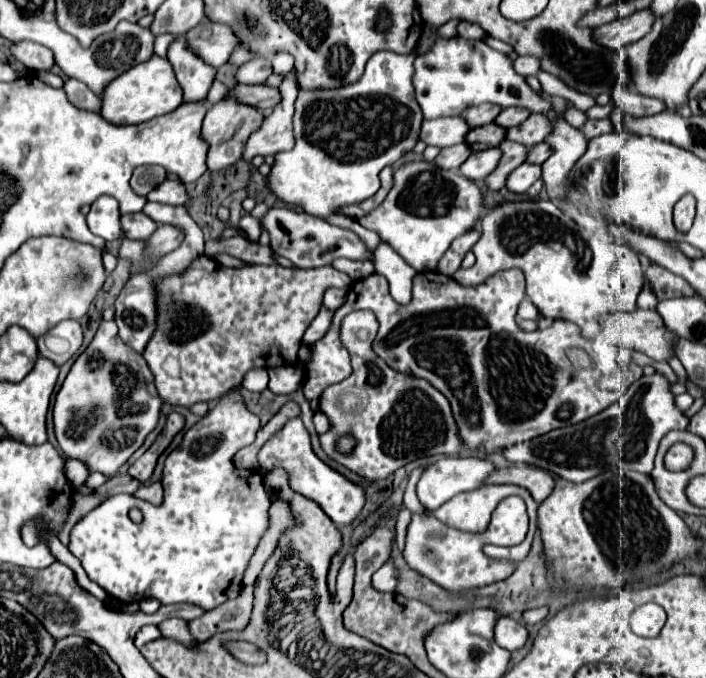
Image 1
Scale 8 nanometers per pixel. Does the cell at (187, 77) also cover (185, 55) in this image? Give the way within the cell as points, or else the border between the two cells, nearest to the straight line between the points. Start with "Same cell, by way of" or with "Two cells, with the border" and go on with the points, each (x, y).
Same cell, by way of (188, 66)

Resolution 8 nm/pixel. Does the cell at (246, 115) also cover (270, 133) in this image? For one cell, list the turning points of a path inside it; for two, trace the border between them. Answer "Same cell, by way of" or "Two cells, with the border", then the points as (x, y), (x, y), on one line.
Two cells, with the border (242, 158), (248, 139), (250, 139), (250, 137), (256, 131), (259, 131), (260, 127), (263, 127), (265, 121), (265, 113)

